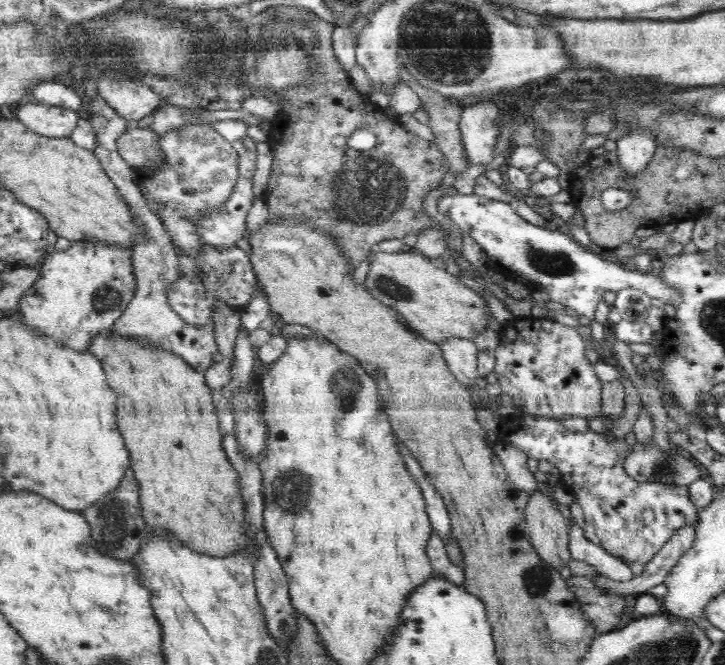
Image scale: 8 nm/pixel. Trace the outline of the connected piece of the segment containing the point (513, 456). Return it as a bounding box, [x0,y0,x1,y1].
[493,440,539,494]

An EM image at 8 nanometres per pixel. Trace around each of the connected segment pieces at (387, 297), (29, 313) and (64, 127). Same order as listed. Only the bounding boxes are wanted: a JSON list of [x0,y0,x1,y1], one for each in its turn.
[[365,249,492,344],[16,241,139,351],[17,102,78,137]]

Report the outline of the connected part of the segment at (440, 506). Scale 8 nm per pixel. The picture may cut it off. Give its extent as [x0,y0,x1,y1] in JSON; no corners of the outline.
[400,441,452,540]

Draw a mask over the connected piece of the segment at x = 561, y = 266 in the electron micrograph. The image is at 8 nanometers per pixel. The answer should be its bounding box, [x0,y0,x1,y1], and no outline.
[438,194,684,318]

